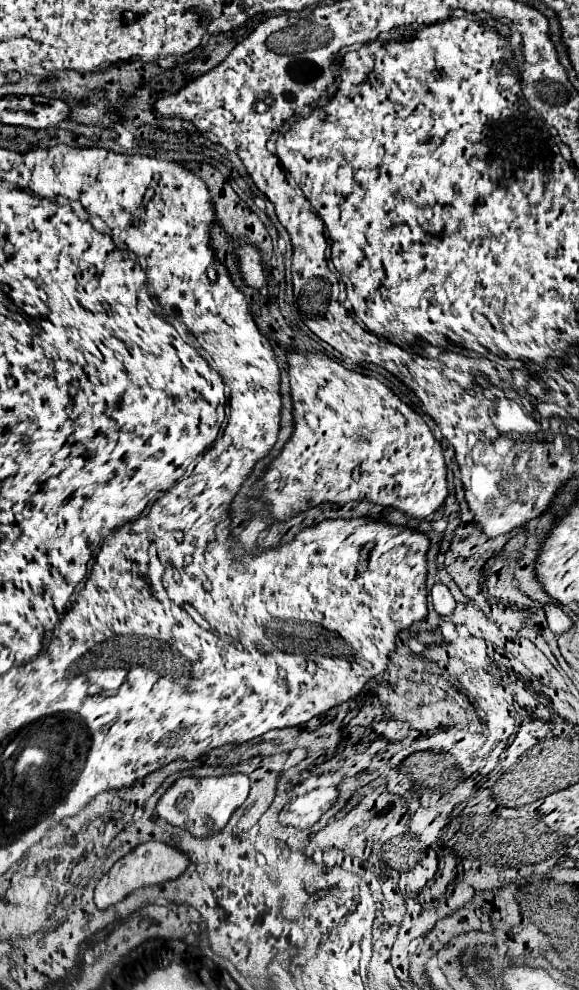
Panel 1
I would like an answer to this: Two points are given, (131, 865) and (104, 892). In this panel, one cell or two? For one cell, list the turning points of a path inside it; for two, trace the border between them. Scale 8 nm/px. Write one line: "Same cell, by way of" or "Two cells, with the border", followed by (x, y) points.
Same cell, by way of (118, 879)

